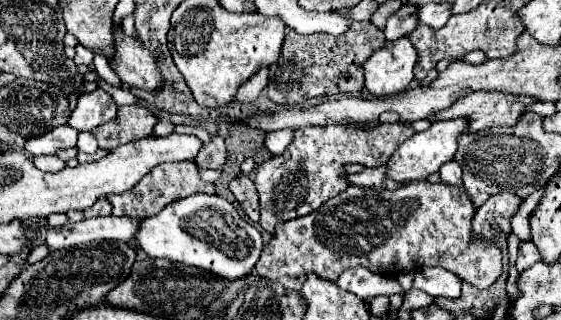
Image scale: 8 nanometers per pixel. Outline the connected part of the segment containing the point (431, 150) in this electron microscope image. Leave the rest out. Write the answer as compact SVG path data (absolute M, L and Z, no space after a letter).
M465 117L449 119L449 121L433 121L427 131L415 133L405 143L401 143L401 147L391 155L391 159L387 163L387 177L395 179L395 181L401 181L401 183L425 181L427 175L437 173L443 163L453 159L453 155L457 151L457 139L465 129L467 129L467 119Z

